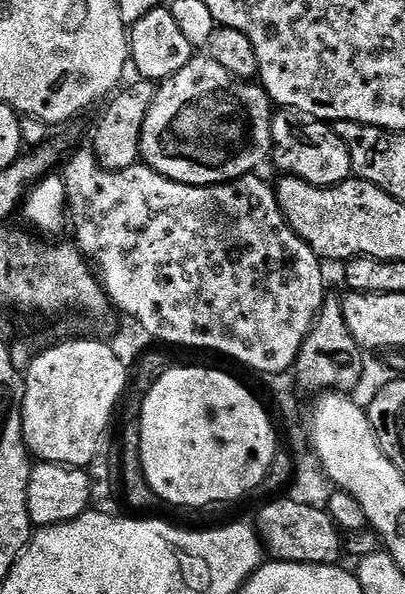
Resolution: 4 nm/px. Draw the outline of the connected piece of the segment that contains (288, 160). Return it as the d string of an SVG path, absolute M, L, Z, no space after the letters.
M279 109L272 120L272 144L272 162L282 169L283 175L299 178L313 186L335 186L351 177L350 157L344 140L340 140L331 123L321 122L316 116L308 116L299 110Z

